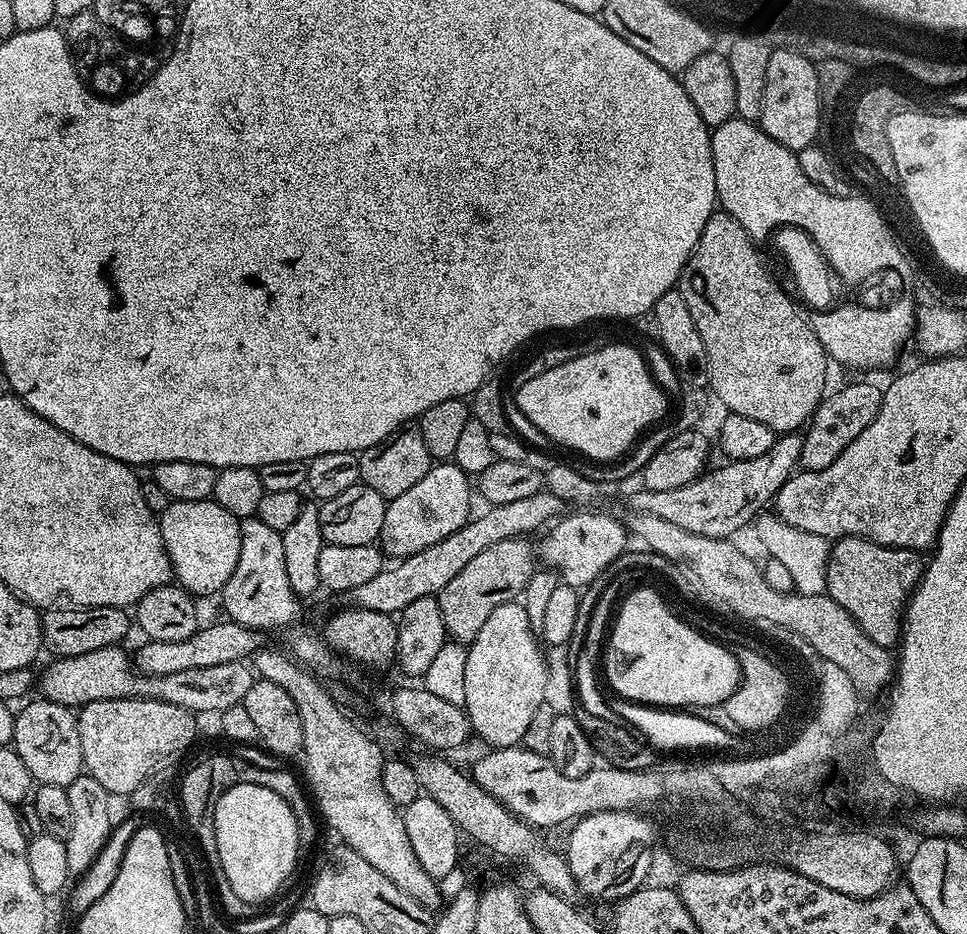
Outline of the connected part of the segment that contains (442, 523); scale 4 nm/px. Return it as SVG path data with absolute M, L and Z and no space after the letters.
M440 462L433 466L422 482L410 486L406 494L398 494L398 498L387 501L388 509L386 518L382 518L379 547L389 557L403 558L418 554L418 550L426 550L426 546L434 546L434 542L442 542L442 538L454 534L454 530L468 523L473 511L474 492L471 487L468 489L468 480L469 473L462 471L454 462Z

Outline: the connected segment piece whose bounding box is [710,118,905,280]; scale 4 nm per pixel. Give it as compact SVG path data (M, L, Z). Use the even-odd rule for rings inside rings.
M733 118L722 122L722 126L711 129L712 161L714 162L714 182L716 183L716 199L719 207L742 226L753 238L771 237L777 229L785 225L800 228L806 232L816 244L820 252L828 252L828 260L848 276L848 280L860 280L860 276L868 276L868 272L876 272L876 268L904 268L903 254L896 252L892 226L884 218L877 201L864 196L835 196L810 182L806 174L802 174L802 166L796 153L786 146L774 142L770 134L760 129L759 123L751 120Z

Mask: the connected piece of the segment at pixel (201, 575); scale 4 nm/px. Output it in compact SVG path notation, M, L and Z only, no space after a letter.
M211 498L198 502L173 500L164 512L159 513L158 519L164 549L170 558L175 579L180 587L185 588L196 598L212 596L215 592L217 595L223 590L230 574L234 574L234 566L238 566L238 554L242 550L240 520L234 514L230 514L230 510L222 510L222 506L218 506Z

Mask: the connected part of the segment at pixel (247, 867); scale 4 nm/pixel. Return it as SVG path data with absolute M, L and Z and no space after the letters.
M236 783L233 788L226 790L226 794L218 798L214 810L214 834L220 859L219 871L224 871L224 880L229 890L244 904L260 904L270 899L291 878L296 868L296 859L302 855L298 822L290 806L266 786Z

